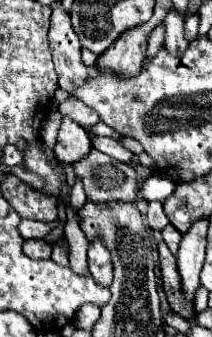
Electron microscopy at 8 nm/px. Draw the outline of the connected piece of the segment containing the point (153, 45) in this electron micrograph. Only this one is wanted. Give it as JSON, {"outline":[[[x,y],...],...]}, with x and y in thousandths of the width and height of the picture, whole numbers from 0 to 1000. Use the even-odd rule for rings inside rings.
{"outline":[[[755,65],[708,101],[698,101],[698,148],[689,148],[689,172],[679,172],[679,190],[698,172],[726,172],[745,160],[745,148],[774,136],[774,65]]]}

